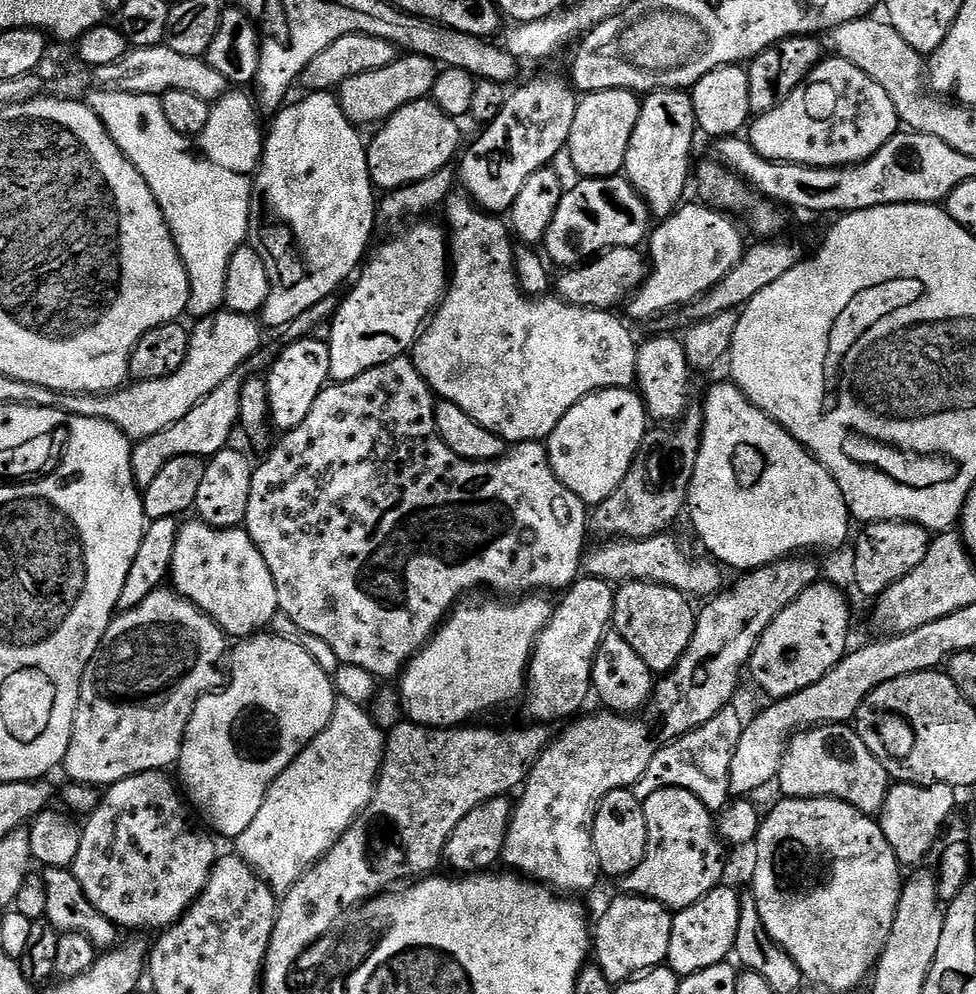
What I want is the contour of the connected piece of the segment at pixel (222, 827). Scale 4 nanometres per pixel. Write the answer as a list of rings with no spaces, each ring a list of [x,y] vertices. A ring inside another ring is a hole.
[[[257,634],[241,639],[239,643],[237,643],[240,645],[238,645],[237,648],[235,645],[235,647],[231,649],[230,664],[232,660],[232,672],[230,668],[230,675],[227,677],[226,683],[219,690],[209,692],[207,696],[202,697],[194,706],[194,714],[186,726],[186,734],[184,735],[182,750],[180,751],[178,761],[180,776],[178,775],[178,780],[182,785],[182,792],[186,797],[187,803],[191,805],[195,811],[197,808],[197,810],[204,815],[205,821],[203,820],[203,823],[207,825],[217,837],[238,837],[242,834],[242,830],[246,830],[246,826],[250,826],[250,822],[254,822],[254,818],[258,815],[258,810],[262,810],[262,802],[266,798],[270,786],[278,778],[278,774],[282,774],[282,770],[286,770],[292,765],[296,755],[298,755],[315,736],[322,734],[322,730],[326,730],[326,726],[330,722],[330,718],[334,712],[334,706],[338,699],[333,677],[322,672],[321,667],[318,666],[314,658],[311,657],[311,654],[304,648],[303,643],[297,642],[297,644],[295,644],[296,642],[295,639],[287,636],[277,636],[275,634]]]

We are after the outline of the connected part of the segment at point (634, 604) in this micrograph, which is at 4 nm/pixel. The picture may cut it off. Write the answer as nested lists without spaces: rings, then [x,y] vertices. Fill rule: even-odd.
[[[629,580],[621,583],[615,589],[614,610],[612,611],[612,624],[615,635],[626,638],[630,647],[638,653],[638,658],[646,662],[646,666],[654,674],[669,672],[680,661],[686,646],[690,646],[690,638],[696,629],[697,609],[692,609],[693,601],[683,592],[674,590],[665,584],[651,584],[645,580]]]

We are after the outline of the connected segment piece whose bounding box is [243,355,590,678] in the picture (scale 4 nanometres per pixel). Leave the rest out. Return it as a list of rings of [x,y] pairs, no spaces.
[[[402,355],[397,360],[358,374],[358,378],[341,384],[332,382],[324,387],[314,406],[310,406],[310,414],[302,418],[297,428],[287,429],[281,435],[284,437],[275,441],[274,447],[267,453],[269,456],[255,465],[250,502],[243,523],[248,537],[254,546],[258,546],[258,554],[266,558],[270,578],[274,578],[274,590],[278,590],[280,612],[288,615],[305,637],[313,636],[326,642],[341,664],[362,666],[362,670],[377,678],[399,677],[408,661],[435,636],[436,629],[444,623],[461,597],[475,593],[472,592],[475,588],[493,588],[496,591],[493,593],[504,598],[523,598],[548,590],[544,588],[564,590],[575,584],[581,575],[586,551],[584,535],[590,532],[589,509],[584,500],[571,492],[554,474],[548,461],[548,449],[543,443],[529,442],[509,447],[495,460],[470,461],[460,457],[434,434],[430,427],[429,409],[416,408],[416,384],[419,380],[420,375],[411,359]]]

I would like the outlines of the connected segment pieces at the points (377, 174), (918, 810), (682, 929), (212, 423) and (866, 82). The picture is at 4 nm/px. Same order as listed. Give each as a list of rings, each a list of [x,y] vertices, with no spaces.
[[[431,98],[404,104],[402,110],[398,110],[375,129],[376,137],[367,145],[373,185],[389,193],[422,182],[436,172],[447,169],[452,164],[451,160],[457,159],[462,148],[460,128],[456,124],[459,123],[447,116]]]
[[[896,782],[889,787],[882,810],[878,814],[878,823],[900,865],[916,864],[919,860],[927,858],[932,847],[933,849],[937,847],[936,839],[956,808],[956,796],[957,789],[945,784]]]
[[[721,886],[710,890],[710,894],[694,902],[694,906],[679,909],[672,917],[666,967],[683,978],[690,974],[698,974],[698,970],[725,963],[733,955],[738,938],[740,898],[739,891]]]
[[[247,367],[238,369],[234,374],[230,374],[230,378],[226,378],[226,382],[214,386],[214,390],[210,390],[210,394],[206,394],[206,398],[202,398],[202,402],[198,402],[194,410],[190,410],[190,414],[178,418],[174,426],[166,426],[166,430],[158,430],[158,434],[150,434],[150,438],[135,441],[132,446],[132,473],[136,487],[141,490],[148,488],[150,482],[158,478],[162,466],[166,466],[166,462],[174,458],[183,456],[210,458],[229,447],[231,440],[228,439],[231,438],[232,431],[234,433],[237,431],[240,423],[242,386],[249,375]]]
[[[825,58],[781,104],[774,106],[774,110],[755,117],[751,121],[750,132],[751,128],[754,150],[766,158],[805,164],[811,168],[842,168],[860,164],[878,154],[878,150],[882,150],[882,146],[901,131],[902,125],[899,114],[894,110],[894,102],[890,102],[890,94],[886,94],[874,78],[862,74],[862,70],[850,62]]]

